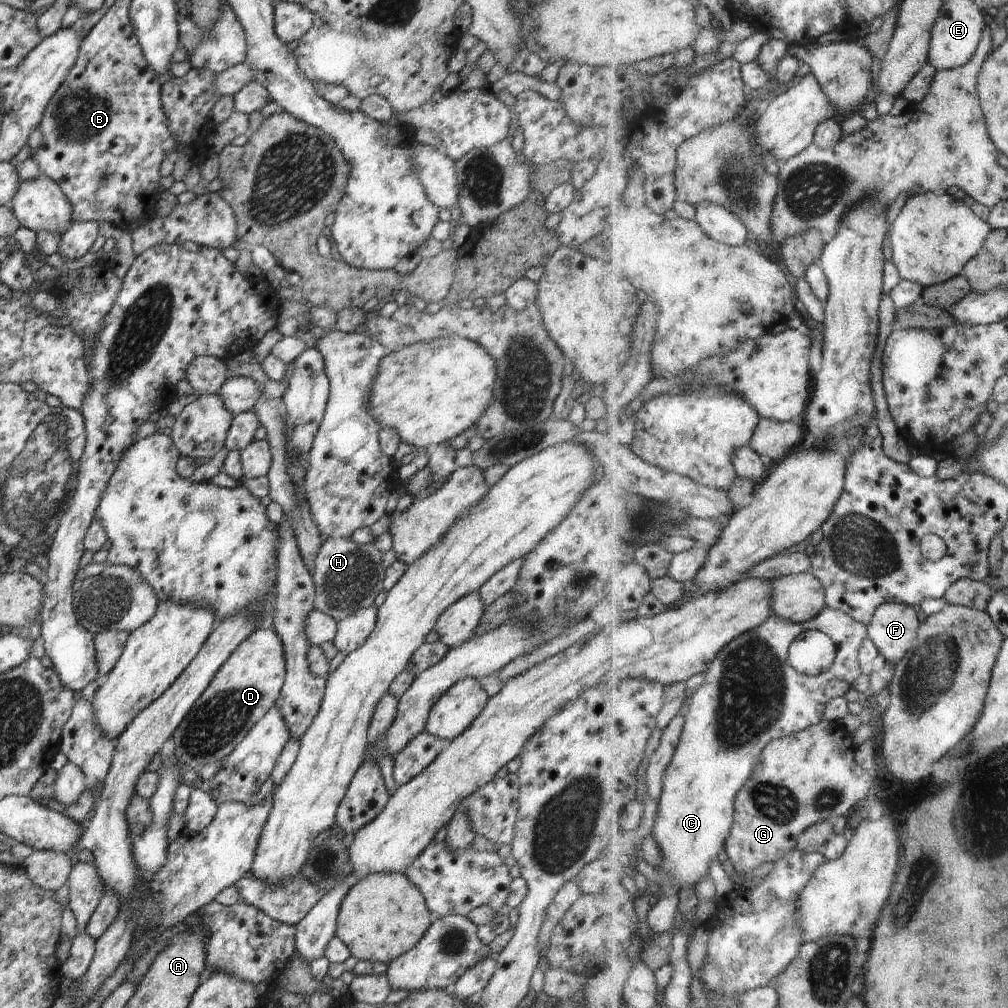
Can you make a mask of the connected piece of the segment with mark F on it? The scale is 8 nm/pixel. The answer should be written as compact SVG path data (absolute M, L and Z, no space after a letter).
M900 602L882 604L869 626L871 640L894 666L910 656L920 631L918 610Z

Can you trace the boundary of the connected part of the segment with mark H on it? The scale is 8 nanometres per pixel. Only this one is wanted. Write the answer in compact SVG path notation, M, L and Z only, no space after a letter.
M330 538L323 542L314 558L314 609L338 623L358 610L373 606L378 594L383 592L385 569L382 557L375 544L357 544L350 538Z

